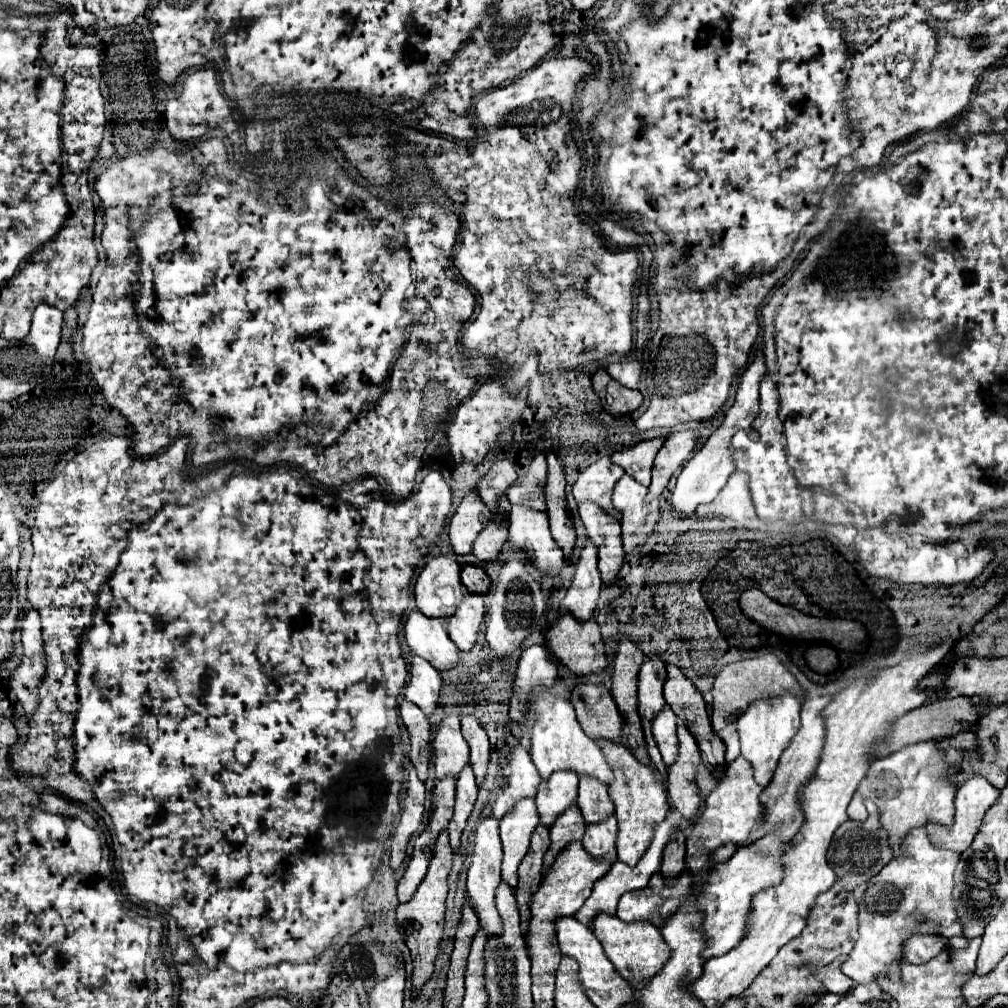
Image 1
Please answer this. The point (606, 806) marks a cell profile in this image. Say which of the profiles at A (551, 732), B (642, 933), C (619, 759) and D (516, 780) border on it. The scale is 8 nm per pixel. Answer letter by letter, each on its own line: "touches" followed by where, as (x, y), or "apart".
A: touches (594, 777)
B: apart
C: touches (611, 800)
D: apart

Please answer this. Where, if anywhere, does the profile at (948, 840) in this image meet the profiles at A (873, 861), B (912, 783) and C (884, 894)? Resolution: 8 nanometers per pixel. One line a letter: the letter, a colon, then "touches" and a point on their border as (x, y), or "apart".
A: apart
B: touches (953, 818)
C: touches (937, 846)

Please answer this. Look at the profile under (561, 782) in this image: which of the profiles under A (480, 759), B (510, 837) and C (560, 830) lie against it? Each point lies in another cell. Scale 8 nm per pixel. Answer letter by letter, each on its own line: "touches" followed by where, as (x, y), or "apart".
A: apart
B: touches (537, 814)
C: touches (562, 813)

